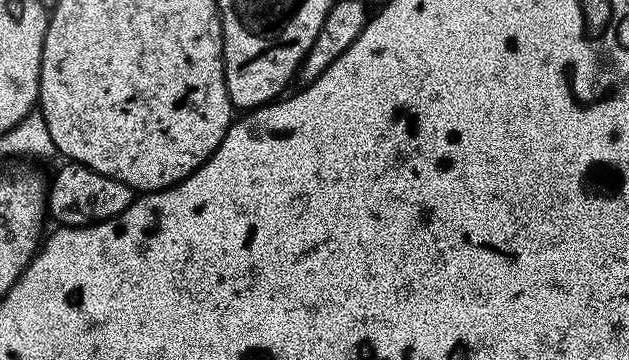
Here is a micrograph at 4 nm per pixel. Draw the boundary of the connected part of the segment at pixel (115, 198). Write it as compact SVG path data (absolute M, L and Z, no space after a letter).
M65 162L57 173L52 173L49 181L47 212L52 219L54 216L58 220L58 225L79 228L123 214L123 210L127 210L127 206L131 206L134 199L134 189L127 187L114 176L99 174L86 164Z

